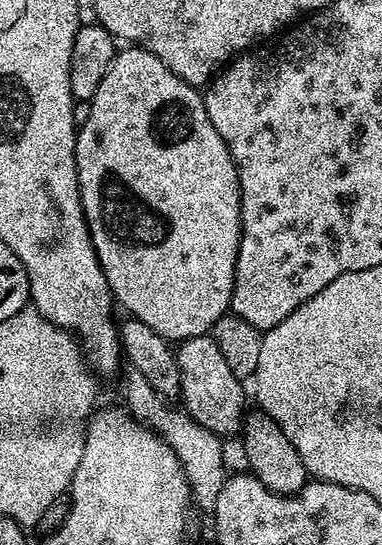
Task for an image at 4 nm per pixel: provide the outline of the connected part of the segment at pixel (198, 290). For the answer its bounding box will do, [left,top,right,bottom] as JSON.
[75,46,243,342]

